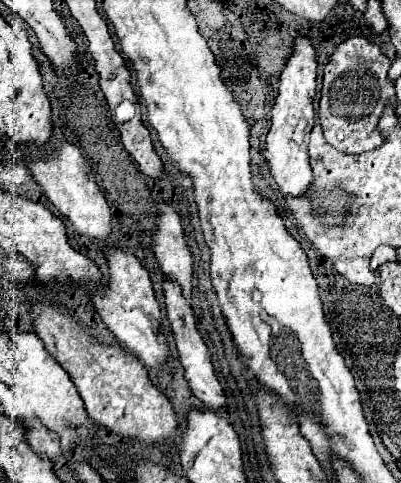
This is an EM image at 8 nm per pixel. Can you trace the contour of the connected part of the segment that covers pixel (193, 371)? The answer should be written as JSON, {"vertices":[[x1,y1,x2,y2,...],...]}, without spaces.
{"vertices":[[163,276,163,304,165,304,165,312,167,312,167,318,169,318,169,324,171,324,171,330,173,330,173,336,175,336,175,344,177,344,177,352,179,352,179,362,185,370,185,378,189,382,189,388,191,392,211,410,219,408,225,404,225,394,223,394,223,388,215,376,215,370,213,370,213,364,211,364,211,356,209,356,209,350,203,342,203,338,199,336,197,328,195,328,195,318,193,318,193,310,187,302,187,298,183,296,181,292,181,286,177,282,173,282,171,278]]}

